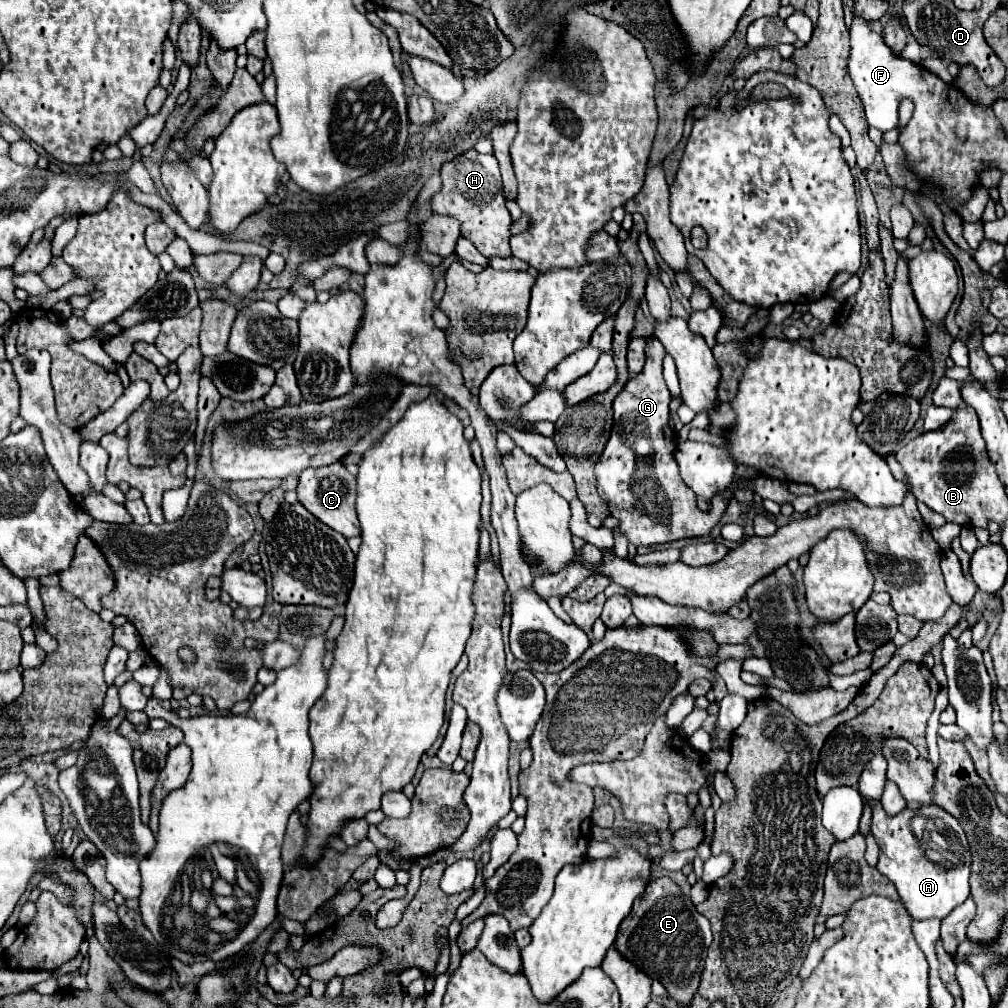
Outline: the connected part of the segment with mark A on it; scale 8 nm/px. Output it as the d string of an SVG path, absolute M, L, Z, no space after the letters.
M868 799L868 803L874 807L872 833L880 845L880 859L878 859L876 869L894 883L900 899L904 901L906 909L910 911L910 915L916 921L924 921L924 919L932 919L932 917L944 919L946 915L950 915L970 895L970 885L968 885L968 875L970 875L970 865L972 865L970 851L966 849L966 845L962 841L960 843L956 841L954 851L944 851L944 855L940 855L942 861L934 863L924 855L918 839L914 837L914 833L910 829L910 823L916 815L924 815L928 819L940 819L946 825L952 825L952 823L956 825L956 819L936 805L934 807L920 807L918 811L904 809L902 813L890 817L882 809L880 801Z

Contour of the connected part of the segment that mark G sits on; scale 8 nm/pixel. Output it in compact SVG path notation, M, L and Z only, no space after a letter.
M647 339L644 369L636 377L630 377L614 399L614 427L602 457L594 465L598 493L608 503L610 515L618 519L620 533L634 547L652 547L684 537L708 535L728 505L724 493L720 492L711 502L712 511L700 511L694 491L680 479L674 459L678 439L668 423L670 391L664 383L664 355L666 351L658 339Z

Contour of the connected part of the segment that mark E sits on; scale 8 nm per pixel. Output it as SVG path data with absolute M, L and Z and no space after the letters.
M660 879L650 881L644 897L636 899L632 913L622 921L622 931L614 941L614 949L650 979L660 981L670 997L682 1005L688 1005L698 989L698 965L704 965L710 943L710 921L696 911L690 897L686 897L676 883L670 879Z

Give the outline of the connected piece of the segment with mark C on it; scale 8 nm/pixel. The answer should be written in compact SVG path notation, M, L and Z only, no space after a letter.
M332 463L328 467L302 471L300 483L298 483L298 501L308 511L312 511L316 519L320 519L324 525L332 527L334 531L342 533L344 537L360 535L360 523L358 523L356 509L354 509L356 477L350 475L342 463Z

